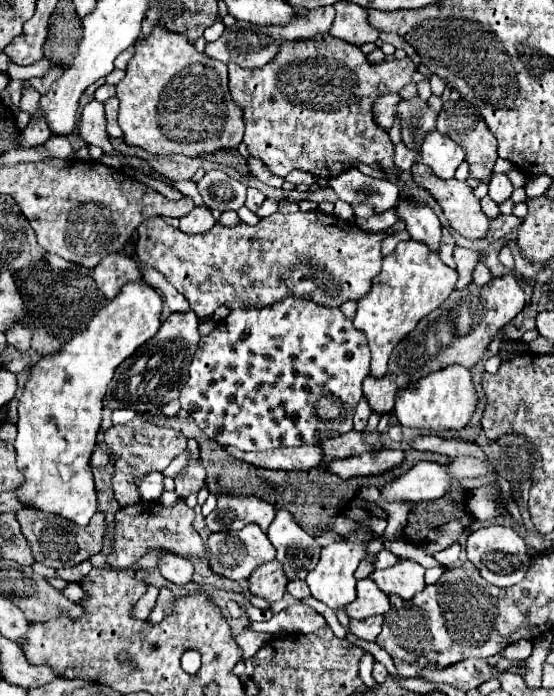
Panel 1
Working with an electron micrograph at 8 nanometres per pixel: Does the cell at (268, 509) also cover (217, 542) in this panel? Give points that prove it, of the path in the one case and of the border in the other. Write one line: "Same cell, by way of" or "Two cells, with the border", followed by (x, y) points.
Two cells, with the border (212, 532), (236, 532), (237, 530), (243, 529), (246, 525), (249, 525), (250, 523), (255, 523), (256, 525), (259, 525), (266, 532)

